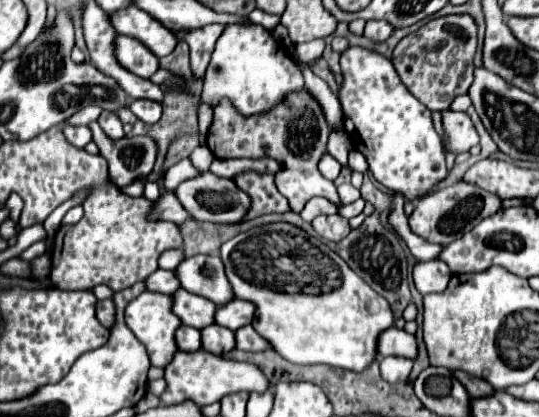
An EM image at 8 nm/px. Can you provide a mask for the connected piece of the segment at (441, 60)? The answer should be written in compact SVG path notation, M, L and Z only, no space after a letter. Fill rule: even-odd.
M472 16L434 18L416 34L406 36L394 50L392 64L404 86L428 108L448 110L454 96L466 94L472 84L472 58L476 52L476 24Z

